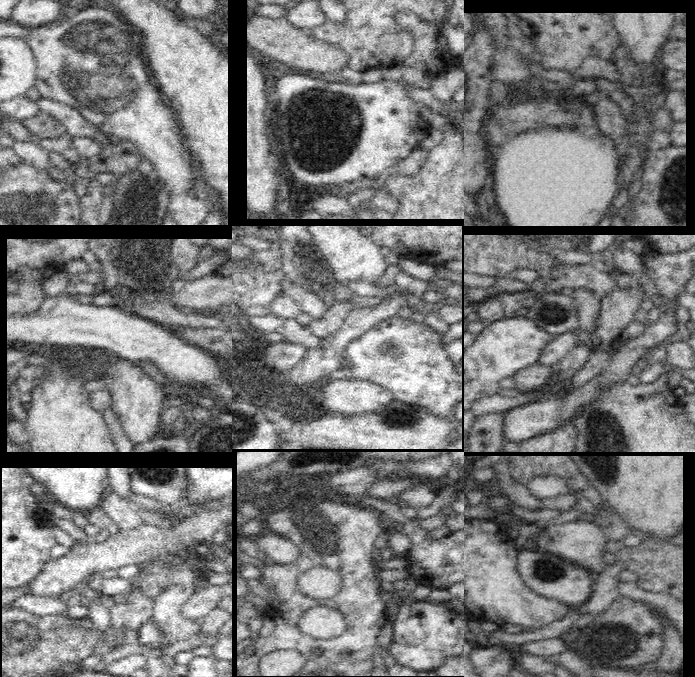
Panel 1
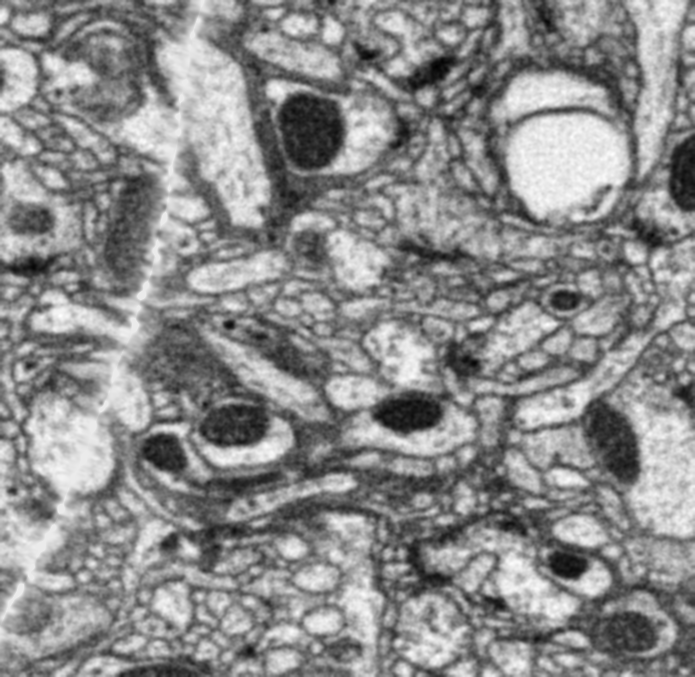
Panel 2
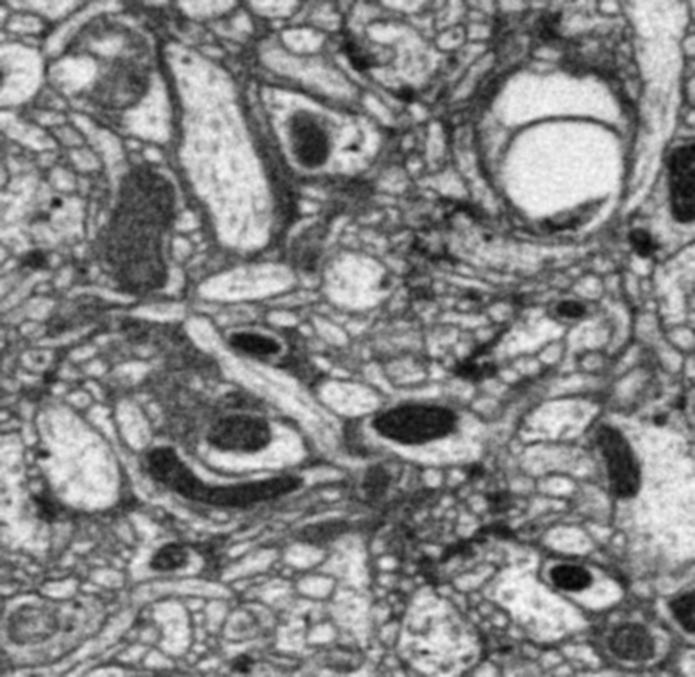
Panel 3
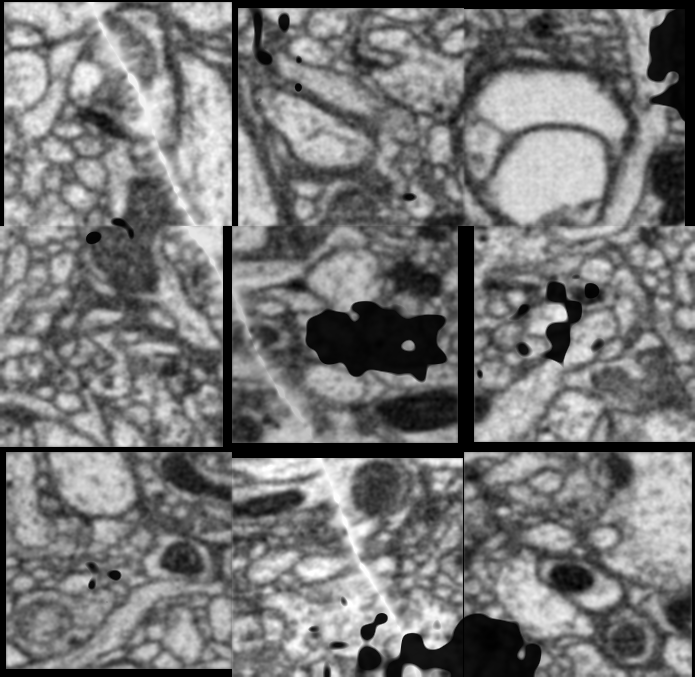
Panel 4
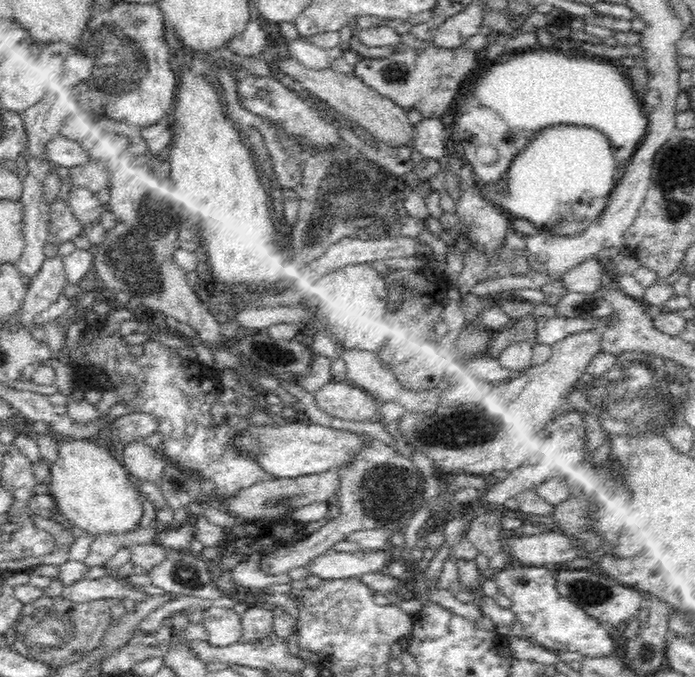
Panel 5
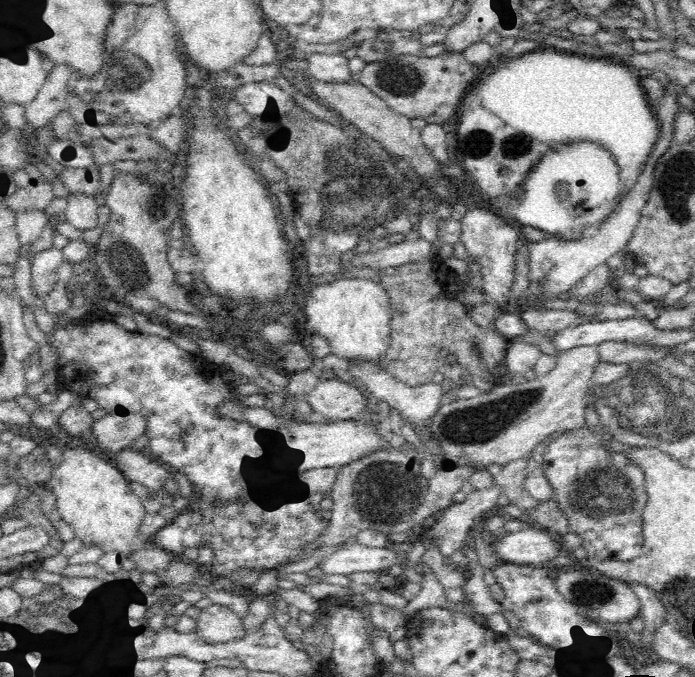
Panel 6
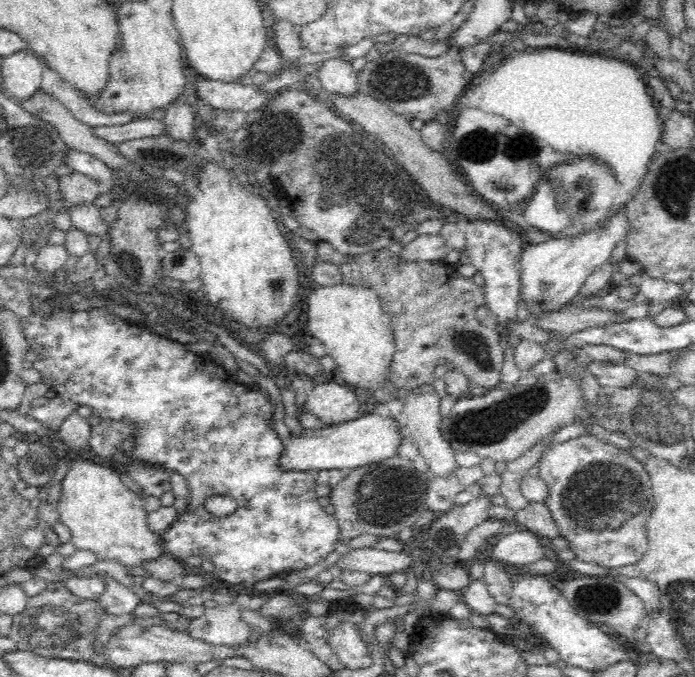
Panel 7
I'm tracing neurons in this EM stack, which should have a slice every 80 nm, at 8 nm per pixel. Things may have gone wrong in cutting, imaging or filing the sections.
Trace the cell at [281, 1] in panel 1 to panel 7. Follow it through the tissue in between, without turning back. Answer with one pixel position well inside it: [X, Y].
[292, 5]

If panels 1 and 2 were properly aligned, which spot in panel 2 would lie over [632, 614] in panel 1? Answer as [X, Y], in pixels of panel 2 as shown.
[646, 603]

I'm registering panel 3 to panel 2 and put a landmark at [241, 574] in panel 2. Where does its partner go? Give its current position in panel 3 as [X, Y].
[239, 581]

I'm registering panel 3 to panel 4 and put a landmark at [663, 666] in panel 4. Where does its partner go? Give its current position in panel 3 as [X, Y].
[669, 671]

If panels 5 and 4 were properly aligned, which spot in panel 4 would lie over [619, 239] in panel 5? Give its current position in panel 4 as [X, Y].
[634, 230]

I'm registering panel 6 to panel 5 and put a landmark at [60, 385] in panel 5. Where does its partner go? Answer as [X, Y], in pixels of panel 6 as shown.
[54, 380]

